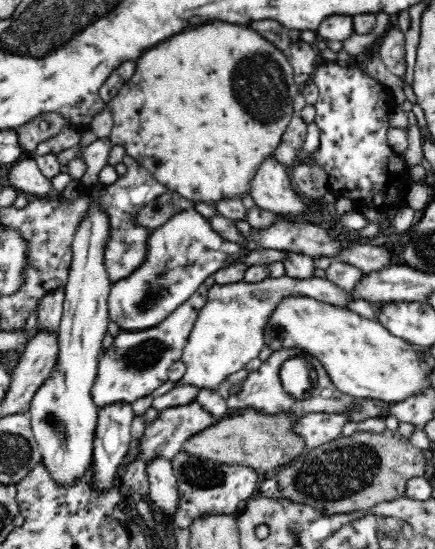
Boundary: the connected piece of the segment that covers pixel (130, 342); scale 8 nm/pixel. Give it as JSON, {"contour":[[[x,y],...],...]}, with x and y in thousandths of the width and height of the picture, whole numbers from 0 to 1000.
{"contour":[[[462,517],[453,532],[389,572],[379,585],[317,605],[278,599],[257,630],[228,638],[223,685],[209,703],[209,723],[223,738],[223,747],[244,736],[274,730],[303,736],[317,725],[345,721],[356,707],[384,696],[389,668],[418,652],[423,630],[441,608],[453,576],[476,550],[476,532],[476,521]]]}

